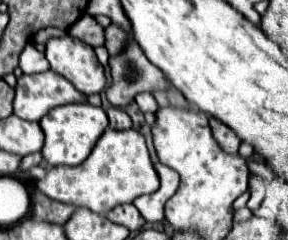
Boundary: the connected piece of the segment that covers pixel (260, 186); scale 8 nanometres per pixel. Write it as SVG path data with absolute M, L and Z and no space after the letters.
M251 174L251 176L249 176L249 194L251 194L251 198L249 198L249 208L255 210L255 208L261 206L263 198L265 198L265 190L267 190L267 182L265 182L261 176Z

